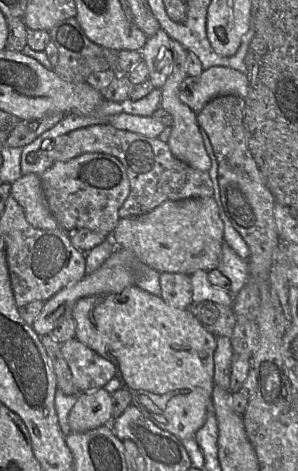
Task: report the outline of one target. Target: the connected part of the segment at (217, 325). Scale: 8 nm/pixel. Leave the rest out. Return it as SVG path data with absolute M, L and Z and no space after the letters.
M204 301L190 309L208 332L216 337L231 337L237 321L232 307Z

